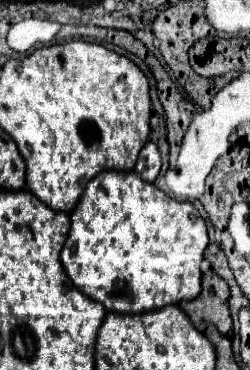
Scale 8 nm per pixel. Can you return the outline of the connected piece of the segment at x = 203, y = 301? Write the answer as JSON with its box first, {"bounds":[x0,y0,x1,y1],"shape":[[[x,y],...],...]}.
{"bounds":[178,270,232,334],"shape":[[[212,270],[202,276],[202,292],[194,300],[180,302],[178,306],[190,316],[192,324],[204,332],[208,324],[214,324],[222,334],[232,332],[232,318],[228,310],[230,288],[228,284]]]}

